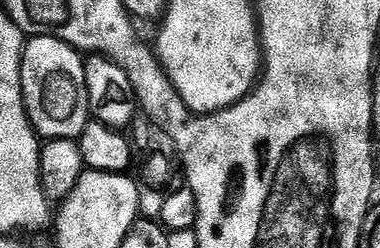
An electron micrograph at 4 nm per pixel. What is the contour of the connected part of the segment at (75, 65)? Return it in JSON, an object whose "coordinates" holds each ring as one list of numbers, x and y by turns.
{"coordinates":[[55,38,29,39,22,46,22,71,18,75,22,85,22,96,26,114,34,125,39,139,77,139,91,121,90,101,86,87,86,63,83,55,66,42]]}

